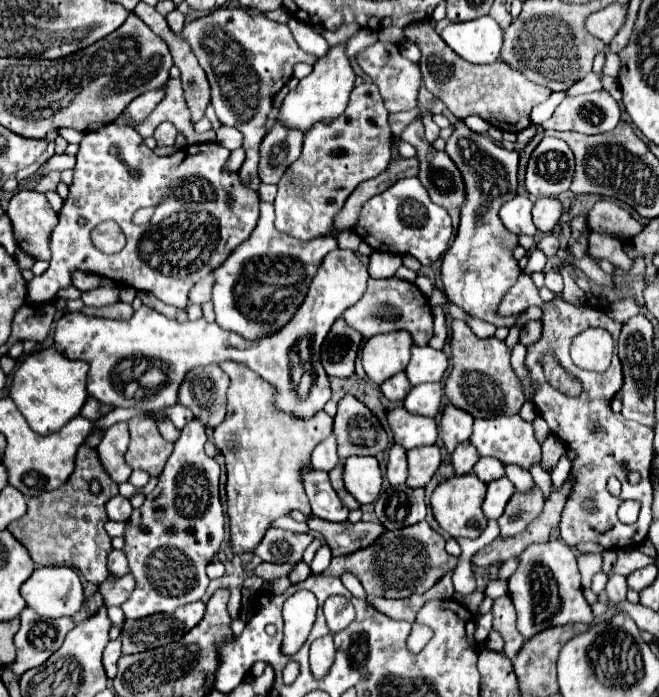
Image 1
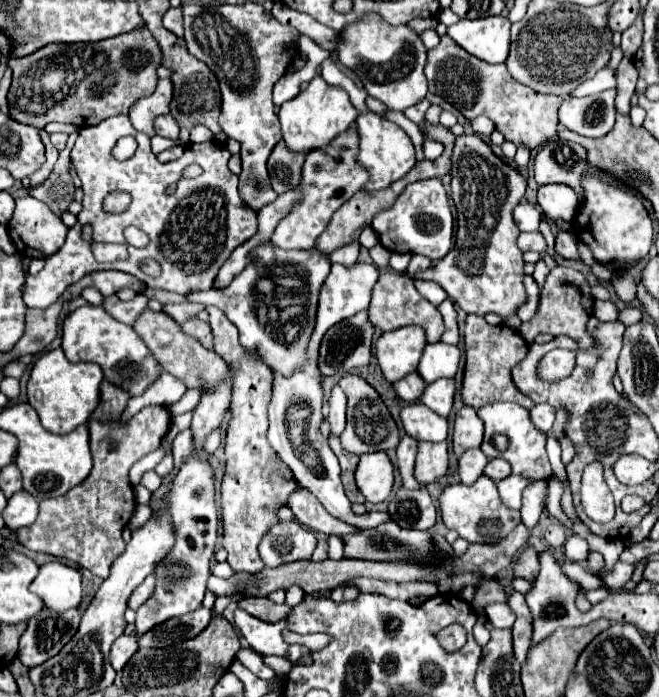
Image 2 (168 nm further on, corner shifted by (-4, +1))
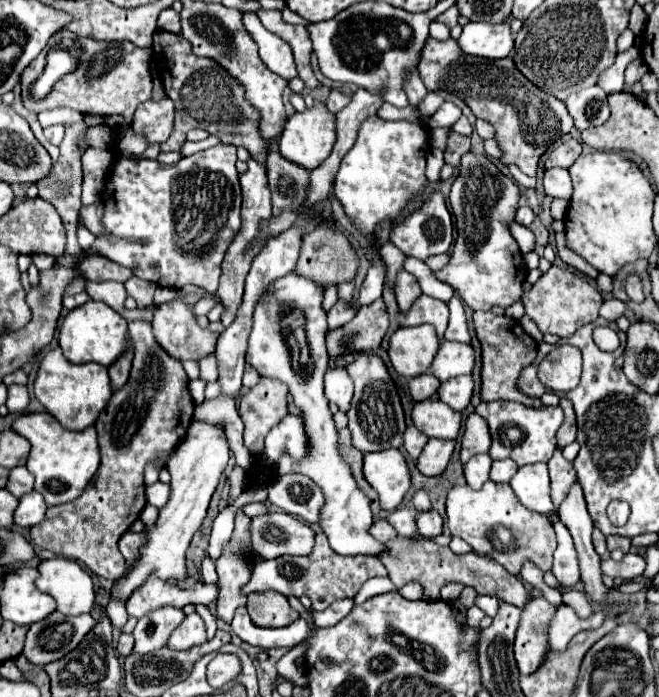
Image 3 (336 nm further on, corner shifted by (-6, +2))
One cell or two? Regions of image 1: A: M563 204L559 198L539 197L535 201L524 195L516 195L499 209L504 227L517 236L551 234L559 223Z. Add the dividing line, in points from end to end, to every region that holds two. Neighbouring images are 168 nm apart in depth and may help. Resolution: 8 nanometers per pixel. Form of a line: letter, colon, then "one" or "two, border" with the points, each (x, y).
A: two, border (534, 201), (530, 214), (539, 234)

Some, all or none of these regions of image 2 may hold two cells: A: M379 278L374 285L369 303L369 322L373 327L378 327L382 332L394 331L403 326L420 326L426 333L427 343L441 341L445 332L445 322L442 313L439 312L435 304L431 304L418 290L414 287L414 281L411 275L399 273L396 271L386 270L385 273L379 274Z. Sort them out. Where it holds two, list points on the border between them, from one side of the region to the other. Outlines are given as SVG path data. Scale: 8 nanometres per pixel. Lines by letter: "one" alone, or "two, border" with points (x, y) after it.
A: one

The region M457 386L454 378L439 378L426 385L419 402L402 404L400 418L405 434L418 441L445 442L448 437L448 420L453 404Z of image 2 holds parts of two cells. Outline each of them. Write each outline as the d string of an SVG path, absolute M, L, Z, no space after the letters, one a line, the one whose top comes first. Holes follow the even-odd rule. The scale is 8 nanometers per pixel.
M439 378L426 385L420 401L442 417L449 416L457 386L454 378Z
M421 401L402 404L400 418L405 434L418 441L445 442L448 437L448 420L436 414Z

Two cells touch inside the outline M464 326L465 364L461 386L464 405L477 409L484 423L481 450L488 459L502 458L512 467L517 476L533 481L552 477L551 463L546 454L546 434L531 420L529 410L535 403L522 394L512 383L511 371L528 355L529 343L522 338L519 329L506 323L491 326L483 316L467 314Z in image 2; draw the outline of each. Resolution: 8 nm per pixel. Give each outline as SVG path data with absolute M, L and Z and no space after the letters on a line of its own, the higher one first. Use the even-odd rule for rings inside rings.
M467 314L465 320L463 337L466 368L461 386L464 405L480 409L484 405L496 402L515 402L528 411L532 409L535 403L512 383L512 368L523 361L529 349L529 343L522 338L519 329L508 327L506 323L491 326L483 316L474 314Z
M496 402L482 406L477 409L477 413L485 429L481 450L488 459L502 458L511 465L514 474L531 478L533 481L547 481L553 476L546 454L546 434L534 425L528 409L515 402Z

